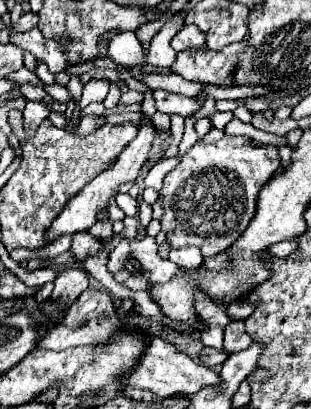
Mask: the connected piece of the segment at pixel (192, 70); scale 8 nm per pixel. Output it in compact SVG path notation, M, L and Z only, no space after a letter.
M244 41L232 43L222 51L210 49L186 49L180 51L174 65L170 67L172 73L200 83L212 83L228 87L232 85L232 71L236 65L236 53L244 49Z

